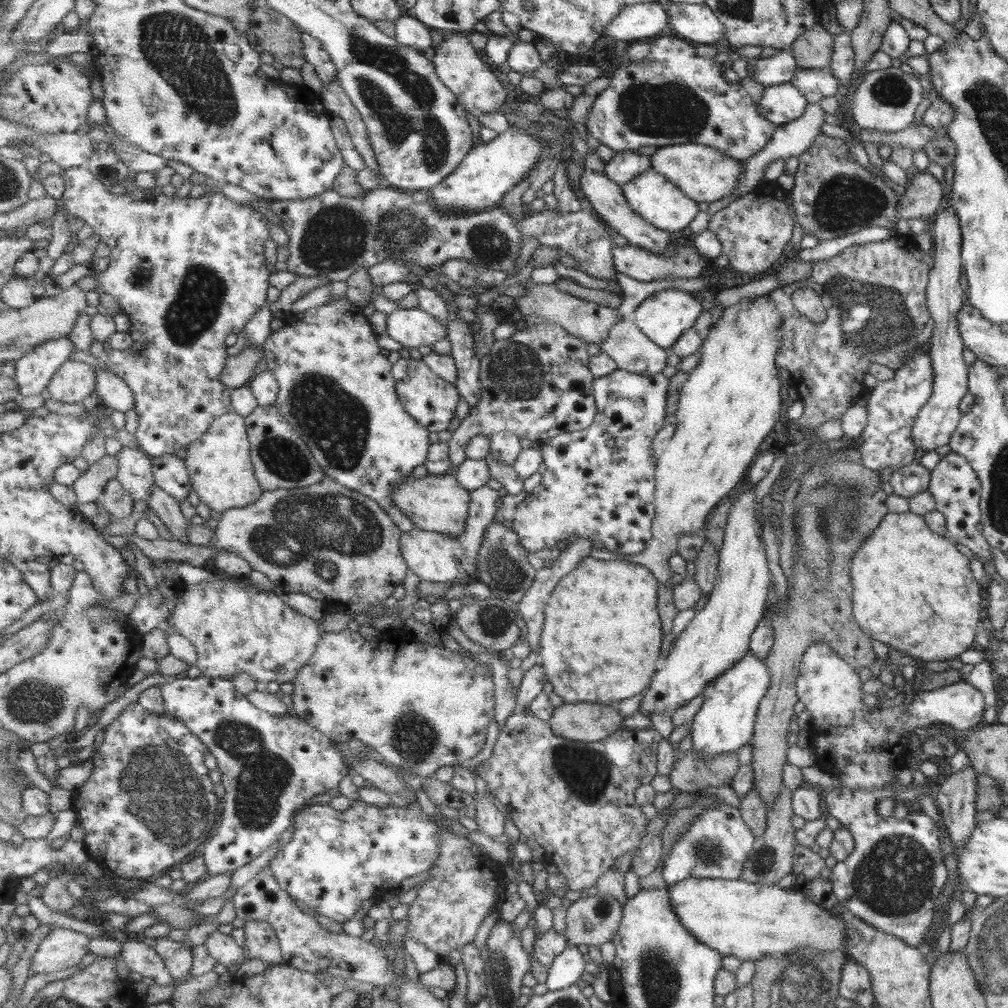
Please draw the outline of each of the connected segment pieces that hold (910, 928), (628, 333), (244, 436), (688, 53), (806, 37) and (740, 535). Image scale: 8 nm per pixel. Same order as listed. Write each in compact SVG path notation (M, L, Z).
M827 790L828 814L852 834L855 844L852 853L832 867L831 884L840 905L857 918L920 949L927 940L948 872L936 822L918 808L910 809L903 819L880 816L876 803L888 796L883 790Z
M637 321L614 325L602 350L618 362L620 369L633 373L655 375L668 366L668 350L654 342Z
M228 413L217 419L212 429L199 441L187 448L188 471L191 474L193 488L199 494L201 502L219 513L235 508L244 508L258 502L266 490L260 479L251 454L247 418L242 414Z
M668 32L651 42L651 54L642 64L625 62L611 78L612 85L596 99L586 126L589 132L615 151L637 151L642 146L672 146L684 143L704 144L722 154L745 161L759 153L777 126L758 112L756 102L746 94L736 78L728 82L724 68L716 60L698 56L697 44Z
M822 24L806 30L792 43L790 52L795 55L796 63L802 69L829 67L831 64L834 37Z
M753 483L744 487L744 492L738 496L738 500L734 500L734 506L728 514L723 545L719 550L719 574L715 580L715 588L709 593L708 601L698 607L694 620L681 633L672 651L667 656L665 668L662 668L655 675L652 684L634 705L645 716L650 717L652 714L662 714L662 712L673 714L677 708L690 704L694 698L701 695L702 690L710 682L720 678L721 675L732 669L732 666L735 666L740 658L744 658L742 654L748 650L748 644L751 644L750 634L755 632L756 626L759 626L758 620L762 618L762 612L764 612L768 598L770 598L769 586L772 579L766 561L766 548L764 548L765 544L762 538L763 530L754 511L756 504L755 487L756 484Z

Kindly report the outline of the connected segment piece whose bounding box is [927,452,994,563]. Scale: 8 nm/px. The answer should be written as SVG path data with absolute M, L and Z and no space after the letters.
M950 452L939 461L939 464L931 471L931 478L928 485L928 492L934 497L935 510L941 512L946 518L947 536L954 544L960 543L967 546L980 560L993 562L994 556L990 545L976 529L981 519L980 497L981 484L966 461L966 458Z

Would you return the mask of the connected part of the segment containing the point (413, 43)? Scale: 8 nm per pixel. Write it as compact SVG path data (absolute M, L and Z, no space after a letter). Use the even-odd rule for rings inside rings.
M412 13L404 14L400 19L396 19L398 36L401 43L407 46L424 51L431 55L433 52L434 40L432 40L431 28Z

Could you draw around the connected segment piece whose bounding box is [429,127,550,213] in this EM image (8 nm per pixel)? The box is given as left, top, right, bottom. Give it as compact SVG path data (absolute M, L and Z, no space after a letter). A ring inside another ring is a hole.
M510 128L508 132L497 135L493 141L479 142L464 159L462 165L452 173L443 184L429 193L435 199L434 206L444 212L468 212L468 210L491 210L499 207L518 183L536 170L544 148L550 147L547 141L534 135Z

